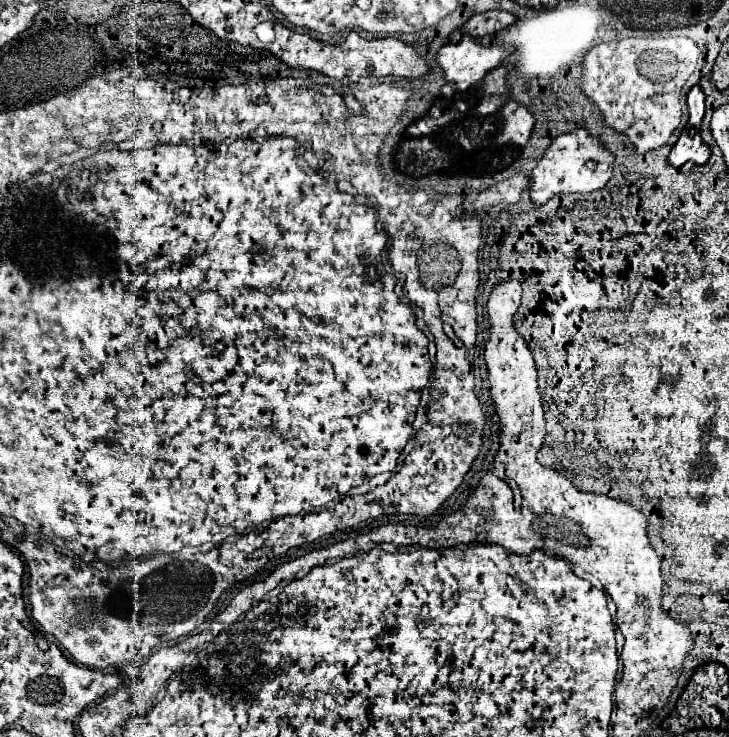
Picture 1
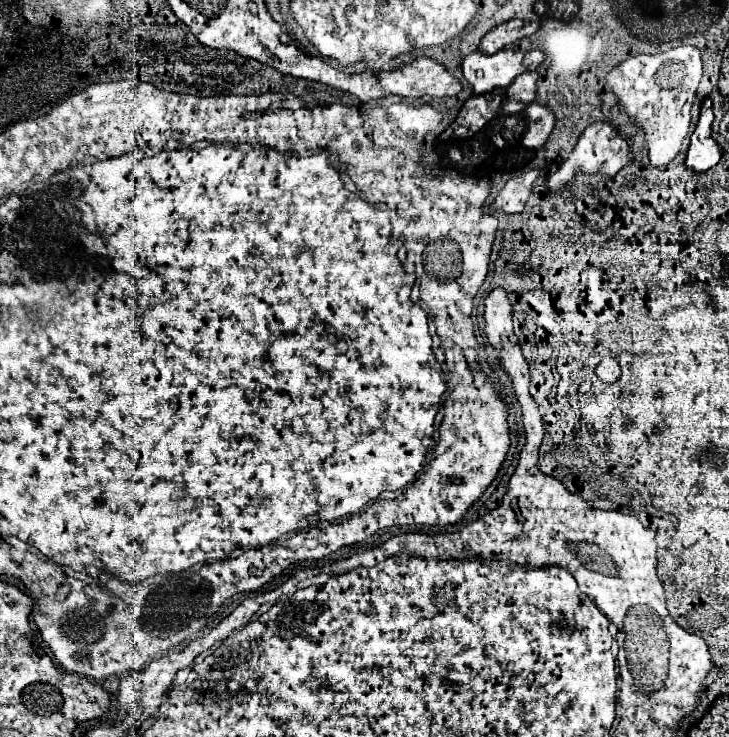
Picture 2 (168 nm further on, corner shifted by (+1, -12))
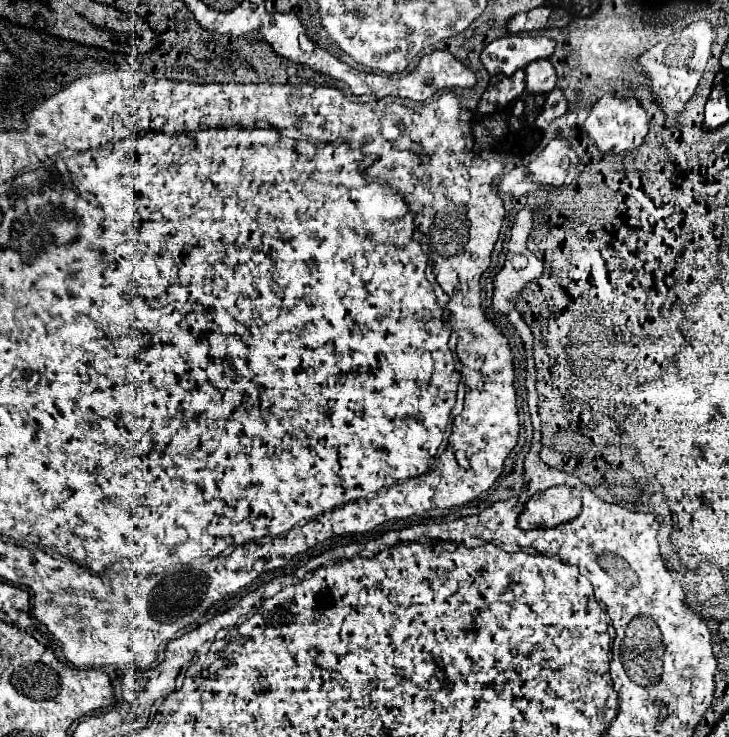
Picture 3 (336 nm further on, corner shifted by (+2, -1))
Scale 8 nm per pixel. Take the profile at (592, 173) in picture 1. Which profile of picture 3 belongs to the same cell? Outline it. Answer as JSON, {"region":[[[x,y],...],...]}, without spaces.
{"region":[[[606,93],[590,111],[586,119],[586,131],[588,135],[596,141],[596,147],[600,151],[610,151],[610,153],[622,153],[622,151],[632,151],[638,149],[650,129],[650,117],[646,111],[640,107],[636,97],[618,97]]]}

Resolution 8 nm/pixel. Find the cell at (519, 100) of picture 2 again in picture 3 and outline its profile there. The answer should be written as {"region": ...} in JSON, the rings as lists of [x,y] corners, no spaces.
{"region":[[[538,59],[526,67],[526,91],[550,93],[556,87],[556,71],[548,59]]]}

